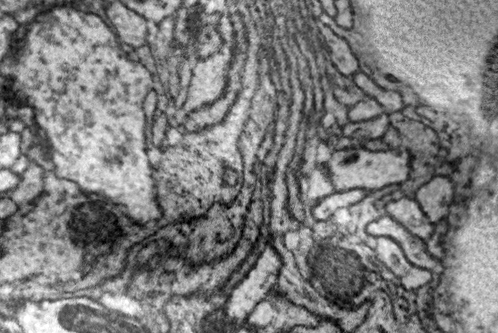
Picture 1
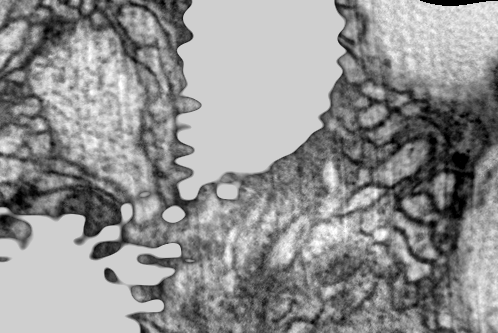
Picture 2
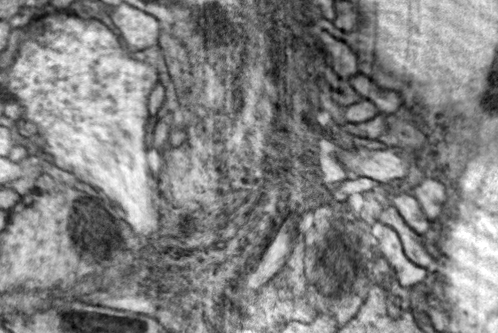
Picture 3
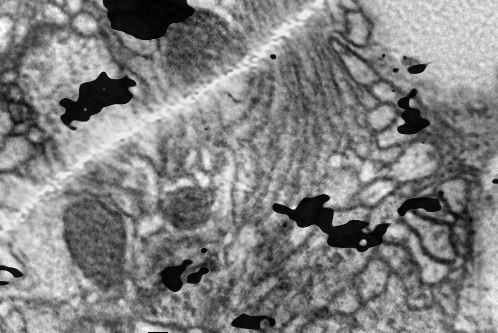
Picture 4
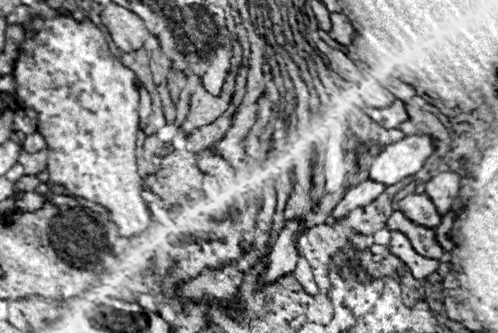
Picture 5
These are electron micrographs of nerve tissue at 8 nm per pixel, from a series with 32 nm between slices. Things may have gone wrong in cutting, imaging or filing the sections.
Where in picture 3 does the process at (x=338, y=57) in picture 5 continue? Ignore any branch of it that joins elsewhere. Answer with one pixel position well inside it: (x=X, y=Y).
(x=339, y=56)

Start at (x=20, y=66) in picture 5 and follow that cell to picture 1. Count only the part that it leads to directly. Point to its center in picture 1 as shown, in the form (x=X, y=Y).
(x=89, y=97)

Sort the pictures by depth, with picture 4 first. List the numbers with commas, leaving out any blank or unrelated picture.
4, 2, 5, 3, 1

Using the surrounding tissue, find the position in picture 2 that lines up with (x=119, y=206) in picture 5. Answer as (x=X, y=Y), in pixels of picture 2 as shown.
(x=131, y=189)

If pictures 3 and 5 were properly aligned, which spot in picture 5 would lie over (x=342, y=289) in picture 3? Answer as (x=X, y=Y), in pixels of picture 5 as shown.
(x=356, y=288)

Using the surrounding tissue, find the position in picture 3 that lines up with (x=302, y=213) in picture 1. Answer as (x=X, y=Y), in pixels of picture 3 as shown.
(x=319, y=194)

